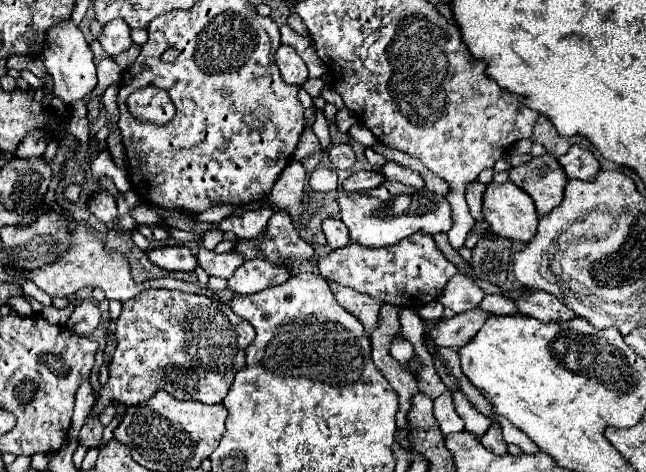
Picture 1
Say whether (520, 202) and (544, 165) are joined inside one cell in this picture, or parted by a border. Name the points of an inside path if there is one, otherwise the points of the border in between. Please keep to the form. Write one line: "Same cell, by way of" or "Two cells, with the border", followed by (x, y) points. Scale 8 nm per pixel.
Two cells, with the border (510, 181), (533, 198), (537, 214), (540, 217)

